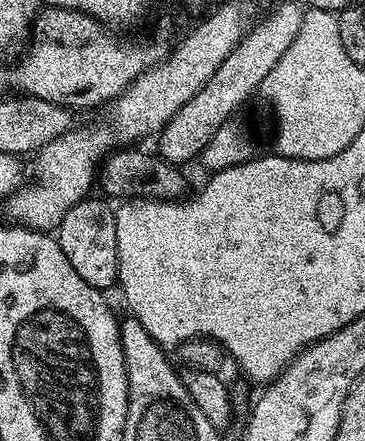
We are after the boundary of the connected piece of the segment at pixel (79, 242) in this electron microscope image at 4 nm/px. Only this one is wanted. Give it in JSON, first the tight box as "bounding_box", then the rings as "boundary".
{"bounding_box":[56,198,118,293],"boundary":[[[94,198],[81,199],[76,205],[72,205],[72,209],[68,209],[68,213],[64,213],[64,221],[60,221],[56,238],[72,269],[76,269],[76,273],[80,273],[80,277],[84,277],[88,285],[106,293],[109,292],[109,287],[113,288],[118,281],[115,208],[105,198]]]}

